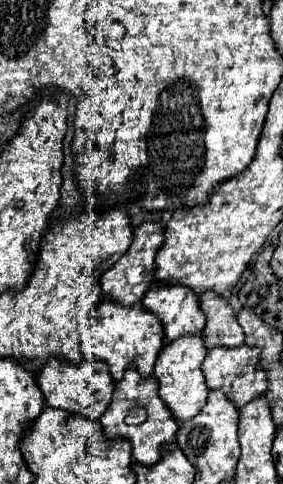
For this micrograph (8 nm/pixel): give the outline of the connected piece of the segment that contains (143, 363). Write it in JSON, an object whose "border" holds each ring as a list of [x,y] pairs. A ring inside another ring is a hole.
{"border":[[[104,298],[104,302],[98,308],[96,318],[86,328],[86,332],[82,332],[80,342],[82,342],[84,354],[90,354],[110,366],[110,376],[114,380],[122,378],[126,368],[130,368],[130,366],[134,366],[142,378],[148,378],[152,374],[154,362],[164,346],[162,336],[164,336],[164,332],[162,332],[160,320],[156,320],[156,316],[148,314],[140,304],[138,306],[118,306],[112,300]]]}

